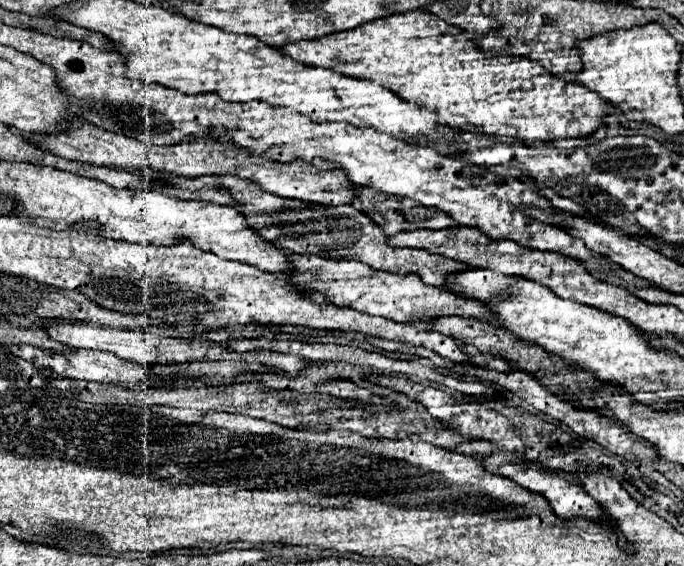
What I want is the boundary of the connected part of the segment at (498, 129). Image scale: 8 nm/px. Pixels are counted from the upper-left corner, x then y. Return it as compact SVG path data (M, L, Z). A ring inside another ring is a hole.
M427 10L393 14L375 22L361 24L353 30L327 34L323 38L313 38L307 42L291 42L291 46L283 48L283 54L309 66L327 66L343 76L375 80L397 96L419 104L419 108L433 108L437 112L439 124L447 124L459 130L509 136L521 142L553 142L559 138L591 136L613 108L587 86L565 82L549 74L539 62L533 62L525 56L485 56L479 52L479 48L473 46L471 40L463 36L457 26L443 22L439 16Z

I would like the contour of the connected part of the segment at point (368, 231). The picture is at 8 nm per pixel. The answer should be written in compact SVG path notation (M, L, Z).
M157 176L171 180L175 186L181 186L185 190L199 190L203 186L221 186L227 188L233 198L243 204L241 214L247 216L247 222L263 234L263 238L271 238L281 246L283 250L289 250L293 254L315 254L323 258L335 258L335 260L359 260L373 270L389 270L397 274L419 274L423 282L445 288L449 278L453 278L459 272L473 270L471 264L443 258L441 254L423 250L423 248L393 248L387 244L387 236L367 214L349 210L349 206L339 206L339 210L331 210L331 206L311 206L309 202L295 202L291 198L279 198L277 194L267 194L261 190L261 186L247 182L239 176L203 176L203 178L179 178L179 176Z

